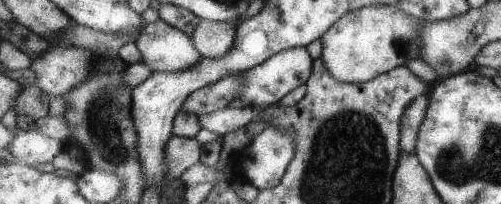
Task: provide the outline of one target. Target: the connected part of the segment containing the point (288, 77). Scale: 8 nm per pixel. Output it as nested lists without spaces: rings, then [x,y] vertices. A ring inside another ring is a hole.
[[[294,47],[282,51],[267,62],[244,73],[244,89],[236,98],[247,102],[246,107],[276,104],[296,87],[307,85],[312,75],[313,65],[312,57],[306,47]]]

